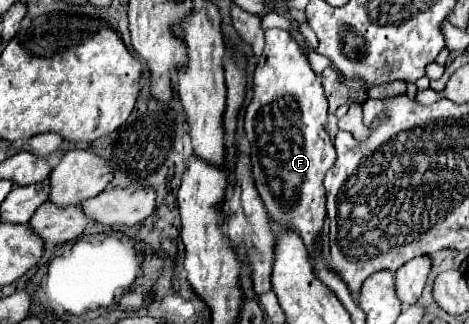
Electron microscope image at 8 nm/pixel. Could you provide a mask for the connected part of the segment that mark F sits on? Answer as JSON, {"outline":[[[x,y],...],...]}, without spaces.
{"outline":[[[266,29],[264,35],[266,47],[254,71],[252,101],[244,115],[244,131],[252,147],[254,181],[272,219],[278,225],[294,227],[312,251],[312,241],[320,237],[326,215],[322,181],[336,161],[336,151],[324,131],[328,101],[294,35],[286,29]]]}

